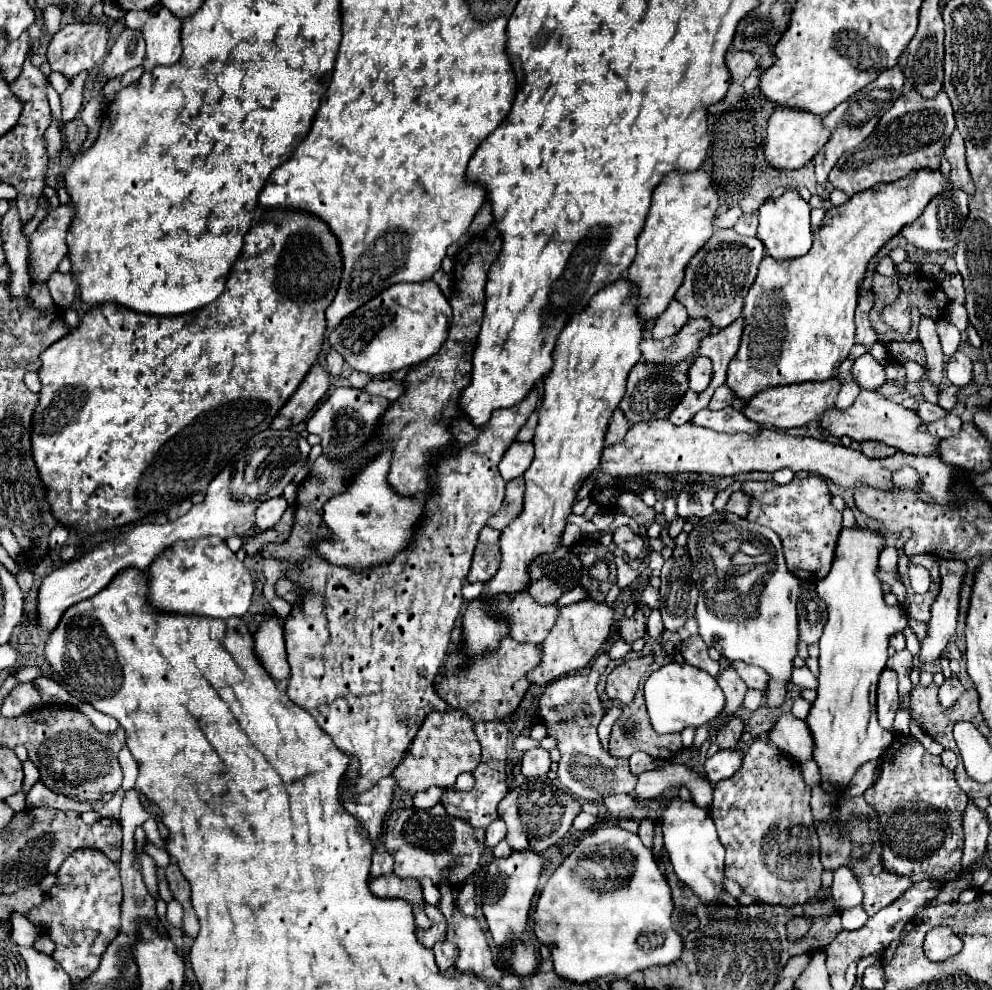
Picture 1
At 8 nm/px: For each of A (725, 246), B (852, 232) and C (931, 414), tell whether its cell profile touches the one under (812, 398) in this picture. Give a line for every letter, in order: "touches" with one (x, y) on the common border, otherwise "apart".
A: apart
B: touches (788, 385)
C: apart

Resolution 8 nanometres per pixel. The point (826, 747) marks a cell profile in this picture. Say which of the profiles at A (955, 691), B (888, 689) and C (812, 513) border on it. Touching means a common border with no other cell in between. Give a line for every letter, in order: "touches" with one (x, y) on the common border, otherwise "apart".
A: apart
B: touches (876, 702)
C: touches (833, 558)

